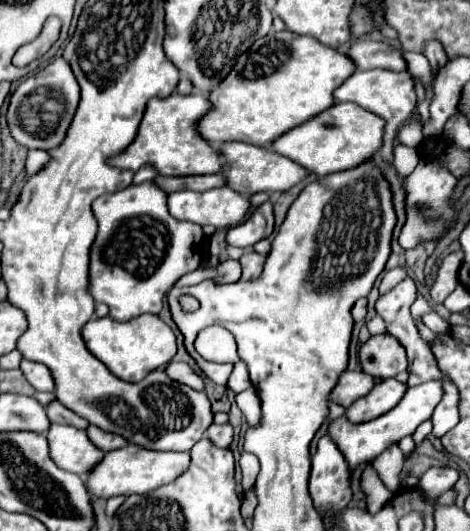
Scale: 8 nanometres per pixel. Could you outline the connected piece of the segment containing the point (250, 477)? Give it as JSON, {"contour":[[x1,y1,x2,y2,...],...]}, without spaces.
{"contour":[[241,453,239,465,242,471,242,485,245,491,252,489,260,470,259,460,251,453]]}

